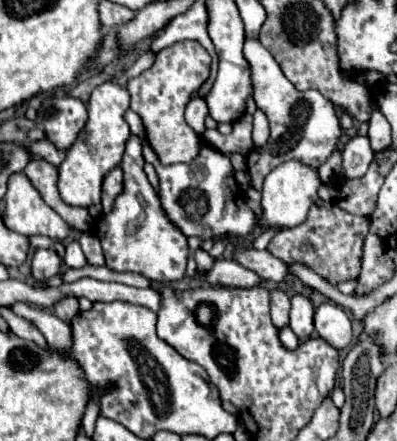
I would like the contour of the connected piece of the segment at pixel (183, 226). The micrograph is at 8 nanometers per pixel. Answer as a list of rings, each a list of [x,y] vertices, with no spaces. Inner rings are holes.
[[[144,140],[144,160],[156,168],[158,174],[158,198],[166,218],[182,230],[184,236],[198,236],[202,240],[216,240],[216,238],[242,238],[256,226],[256,214],[246,206],[244,192],[234,180],[234,168],[230,158],[208,144],[202,144],[202,150],[196,160],[190,164],[160,164],[158,156]],[[220,188],[220,196],[218,196]],[[236,194],[236,196],[234,196]]]

